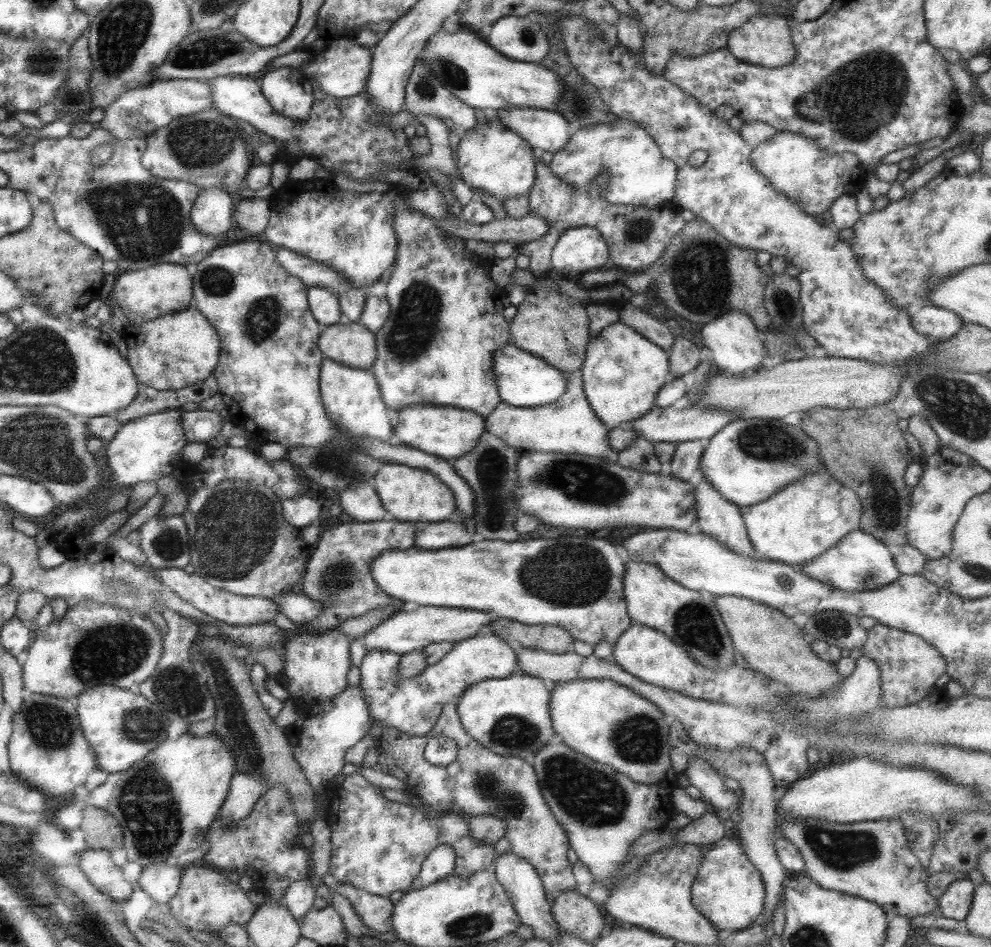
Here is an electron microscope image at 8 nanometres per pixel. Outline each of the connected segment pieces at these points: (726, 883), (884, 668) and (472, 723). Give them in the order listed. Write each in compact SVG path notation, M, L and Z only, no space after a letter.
M730 835L705 847L691 897L698 912L718 931L744 930L760 920L765 908L765 886L761 874L748 860L740 842Z
M880 623L867 630L867 641L862 645L861 654L871 658L880 669L880 706L882 709L906 707L920 703L935 687L936 680L946 672L946 659L936 650L935 646L928 644L923 638L898 630Z
M517 671L506 678L484 679L482 682L468 686L468 690L464 690L464 694L459 698L456 704L462 728L494 754L500 754L504 758L520 758L532 765L536 754L542 750L542 746L556 739L552 719L550 719L552 694L547 690L541 678Z

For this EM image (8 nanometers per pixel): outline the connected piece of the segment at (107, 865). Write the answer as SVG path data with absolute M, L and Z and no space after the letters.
M86 850L77 862L102 894L120 902L132 894L132 883L122 875L121 867L112 861L109 850Z

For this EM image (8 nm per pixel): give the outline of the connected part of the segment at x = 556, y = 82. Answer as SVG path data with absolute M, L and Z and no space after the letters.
M459 27L458 30L452 32L440 30L434 33L427 40L427 45L420 51L417 62L427 66L441 85L464 104L490 113L515 108L550 108L550 106L556 106L564 90L556 72L544 68L539 63L520 62L508 58L492 48L479 32L464 27Z

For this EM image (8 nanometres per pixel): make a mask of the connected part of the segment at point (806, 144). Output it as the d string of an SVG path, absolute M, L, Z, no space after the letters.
M779 131L753 148L749 155L755 169L767 178L772 188L790 198L808 215L818 216L828 211L842 195L855 195L866 188L867 168L855 154L827 154L804 134Z

